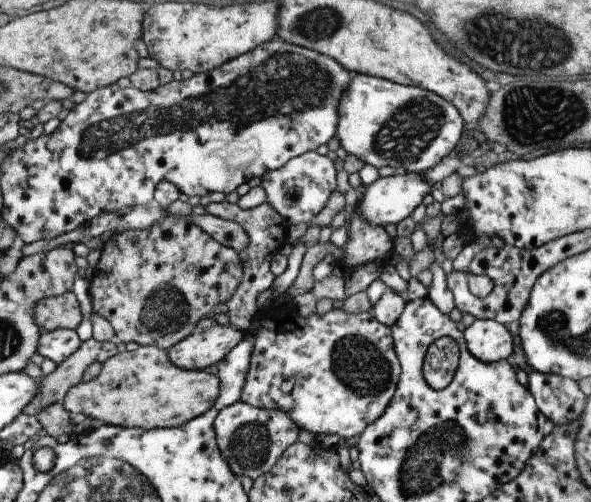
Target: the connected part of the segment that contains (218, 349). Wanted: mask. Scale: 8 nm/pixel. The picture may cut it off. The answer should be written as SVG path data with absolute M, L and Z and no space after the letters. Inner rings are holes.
M217 324L201 334L189 335L168 348L169 359L173 365L185 370L204 370L220 363L233 347L246 338L246 333L231 326Z

